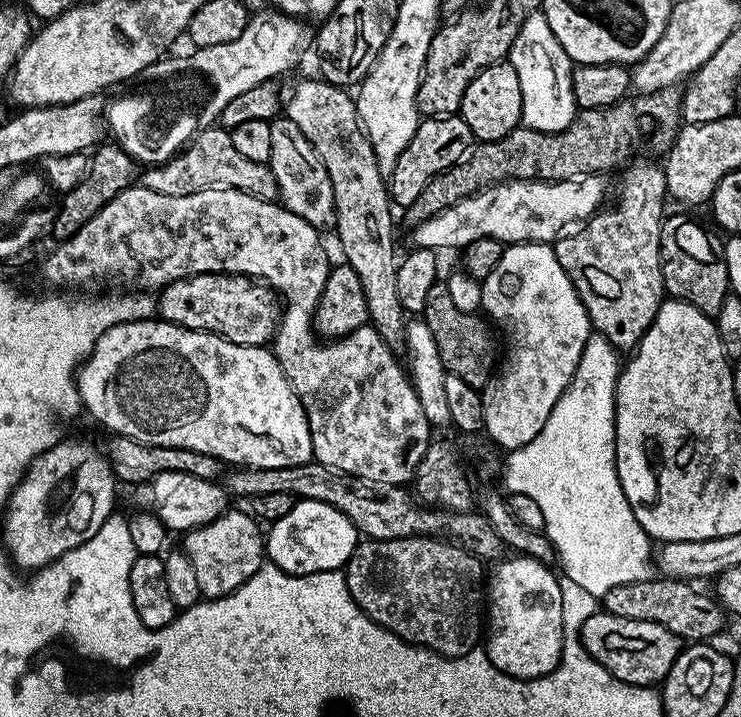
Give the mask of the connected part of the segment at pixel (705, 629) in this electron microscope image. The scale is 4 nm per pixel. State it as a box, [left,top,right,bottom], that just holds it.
[602,578,724,642]

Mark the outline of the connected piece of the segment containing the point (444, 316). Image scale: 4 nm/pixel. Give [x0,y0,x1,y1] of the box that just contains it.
[422,282,498,389]

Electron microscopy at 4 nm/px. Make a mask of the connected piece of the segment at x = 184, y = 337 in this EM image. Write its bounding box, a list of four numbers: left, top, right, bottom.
[76,318,313,468]

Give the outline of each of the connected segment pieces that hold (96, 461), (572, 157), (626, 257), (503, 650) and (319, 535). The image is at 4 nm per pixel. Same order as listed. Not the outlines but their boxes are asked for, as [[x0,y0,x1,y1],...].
[[3,439,118,570],[407,86,682,225],[554,159,668,350],[486,554,566,680],[266,500,358,576]]

